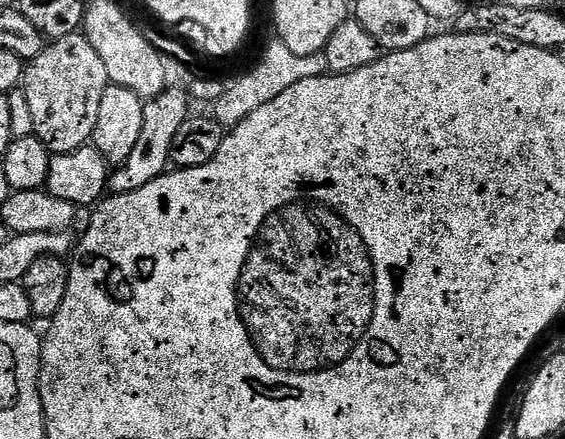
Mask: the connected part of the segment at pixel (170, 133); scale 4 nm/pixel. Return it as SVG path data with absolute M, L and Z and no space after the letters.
M166 89L161 95L155 96L144 104L145 112L139 139L135 142L135 147L125 163L120 164L108 176L107 187L112 194L131 193L147 185L147 181L155 181L155 177L165 174L170 166L171 141L175 141L175 133L179 133L179 125L183 125L183 121L190 118L189 105L191 106L189 95L184 90L173 91L173 89Z

